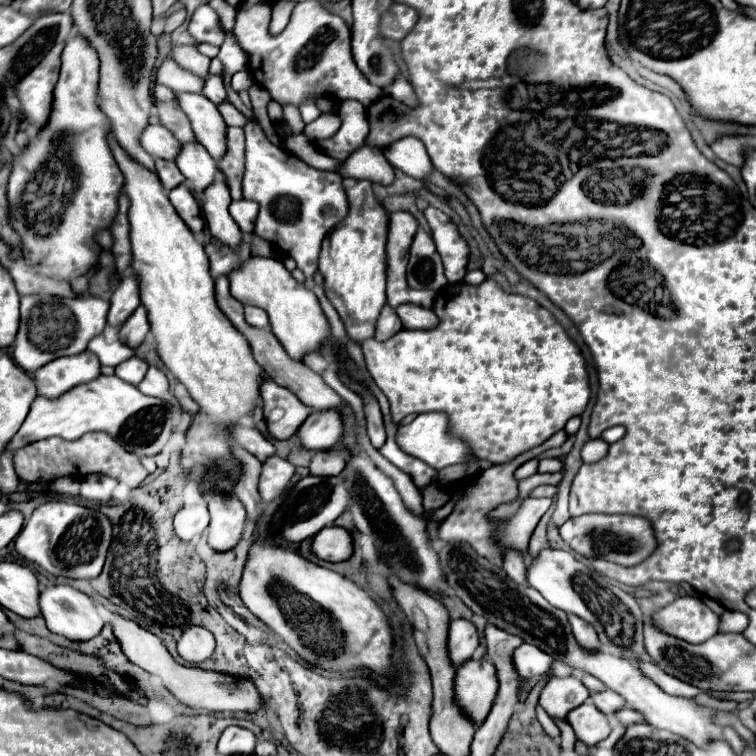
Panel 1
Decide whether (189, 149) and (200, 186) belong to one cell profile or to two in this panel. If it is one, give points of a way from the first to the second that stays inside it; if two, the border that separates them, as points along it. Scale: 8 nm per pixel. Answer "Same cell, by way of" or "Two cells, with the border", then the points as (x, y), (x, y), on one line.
Same cell, by way of (199, 166)

